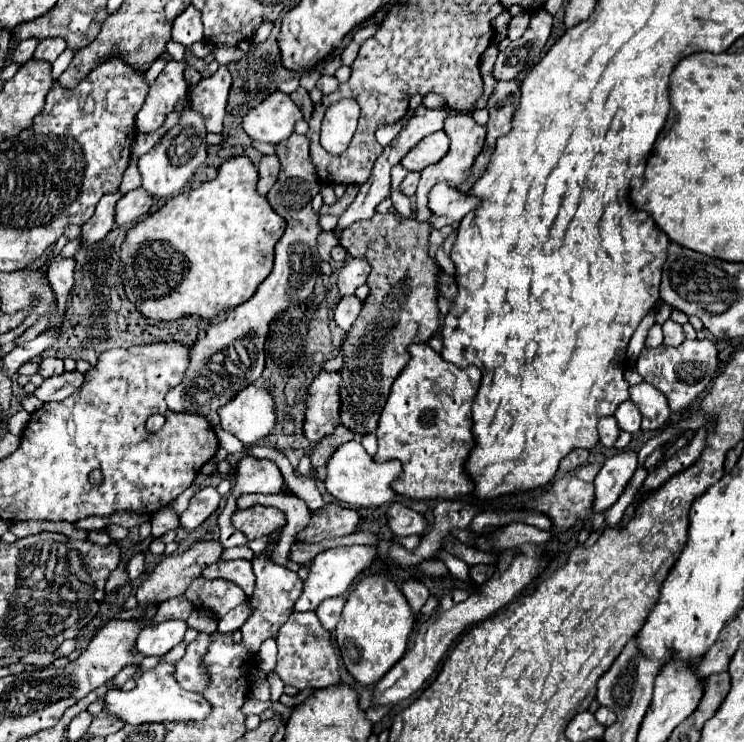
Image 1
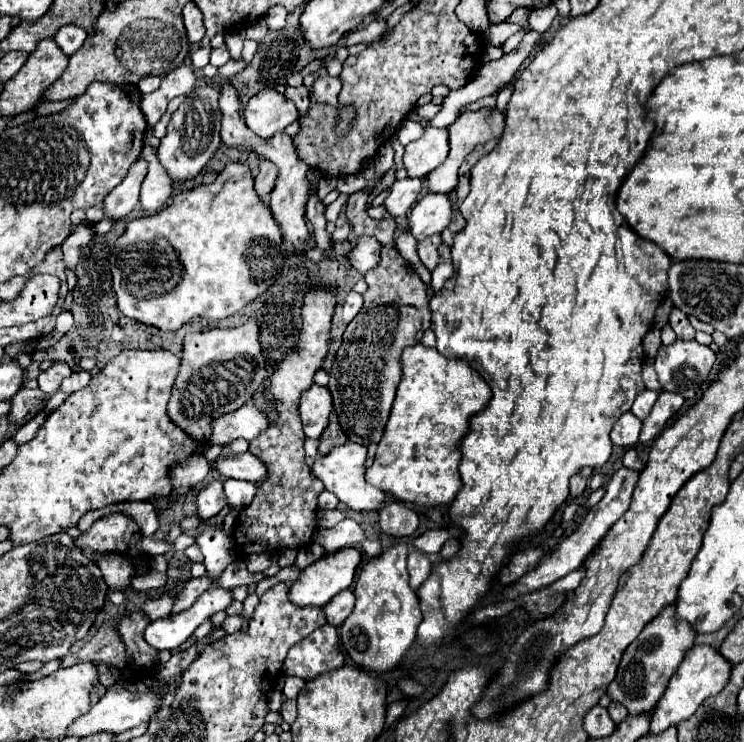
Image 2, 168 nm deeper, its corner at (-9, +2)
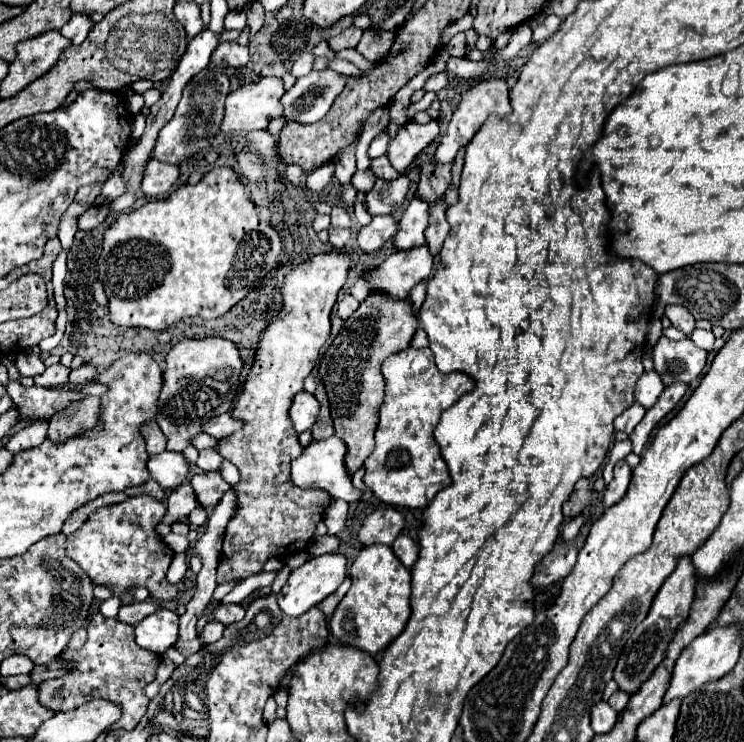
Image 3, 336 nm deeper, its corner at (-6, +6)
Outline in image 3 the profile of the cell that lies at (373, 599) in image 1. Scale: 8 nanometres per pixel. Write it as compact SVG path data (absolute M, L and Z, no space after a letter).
M370 545L364 547L358 555L358 559L350 567L350 577L352 577L352 587L346 593L346 597L340 601L338 609L334 611L330 619L330 631L338 639L340 645L344 647L354 647L370 657L378 657L406 627L410 619L410 573L400 565L400 559L392 553L392 547L388 545Z

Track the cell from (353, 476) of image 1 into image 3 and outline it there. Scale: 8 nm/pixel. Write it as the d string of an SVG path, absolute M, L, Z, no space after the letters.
M328 437L324 441L312 441L302 451L302 455L292 461L292 481L302 489L320 487L320 489L328 491L330 497L334 497L334 499L344 499L348 503L360 501L362 491L352 487L352 477L348 473L348 467L344 465L344 457L346 457L346 445L338 437Z

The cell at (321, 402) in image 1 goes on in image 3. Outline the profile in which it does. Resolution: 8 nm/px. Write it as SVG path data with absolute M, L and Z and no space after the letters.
M306 391L296 393L292 407L290 407L290 419L292 419L296 433L310 431L312 425L316 423L316 417L320 415L318 411L320 411L320 403L314 397L314 393L306 393Z

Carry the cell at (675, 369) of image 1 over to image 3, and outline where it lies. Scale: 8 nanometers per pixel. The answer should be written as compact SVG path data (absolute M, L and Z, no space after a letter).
M660 337L654 347L654 371L660 375L664 385L690 383L700 377L706 365L708 353L696 347L690 339L670 341Z

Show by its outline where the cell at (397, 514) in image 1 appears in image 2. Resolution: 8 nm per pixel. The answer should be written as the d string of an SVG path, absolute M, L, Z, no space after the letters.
M393 501L381 509L379 527L391 537L411 537L419 525L419 517L405 503Z

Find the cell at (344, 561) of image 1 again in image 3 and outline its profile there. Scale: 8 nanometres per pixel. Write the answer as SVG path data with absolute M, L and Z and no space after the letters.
M328 553L328 555L312 557L302 567L292 569L286 585L278 593L280 609L290 617L298 617L298 615L306 613L310 607L316 607L320 601L324 601L328 595L332 595L338 589L338 585L342 585L342 581L346 579L346 575L348 575L346 561L348 561L346 555L342 555L342 553Z

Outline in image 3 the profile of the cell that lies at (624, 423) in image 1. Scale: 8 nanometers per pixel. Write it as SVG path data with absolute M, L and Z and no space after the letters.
M648 371L640 377L640 381L636 383L636 393L634 393L634 399L636 403L640 403L644 409L648 409L656 399L658 395L664 391L664 385L660 381L660 377L654 373L654 371Z

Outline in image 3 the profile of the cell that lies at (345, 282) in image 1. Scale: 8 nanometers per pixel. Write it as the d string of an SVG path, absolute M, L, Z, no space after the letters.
M384 215L384 217L374 217L368 225L364 225L358 233L358 247L364 253L374 253L380 247L384 247L384 243L396 233L396 225L392 215Z

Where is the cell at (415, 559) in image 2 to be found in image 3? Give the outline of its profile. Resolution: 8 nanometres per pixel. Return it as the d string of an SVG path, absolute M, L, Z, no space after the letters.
M400 535L394 543L392 543L392 549L396 553L396 557L404 563L406 569L412 569L412 565L416 563L416 557L418 557L418 545L408 537L408 535Z

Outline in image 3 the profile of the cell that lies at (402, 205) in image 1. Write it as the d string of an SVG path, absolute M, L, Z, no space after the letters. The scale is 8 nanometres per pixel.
M428 279L426 281L420 281L414 289L412 289L412 293L410 293L410 301L414 301L412 305L414 305L414 313L418 311L418 307L422 305L422 301L424 301L424 297L426 297L426 287L428 287Z

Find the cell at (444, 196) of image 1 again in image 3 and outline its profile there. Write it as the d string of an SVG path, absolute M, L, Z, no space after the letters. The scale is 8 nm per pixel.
M414 197L406 211L402 213L402 221L394 239L396 249L414 249L424 245L424 231L428 227L428 203Z

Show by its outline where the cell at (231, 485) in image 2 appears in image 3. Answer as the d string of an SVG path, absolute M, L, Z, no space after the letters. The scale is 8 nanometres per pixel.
M224 461L224 465L222 465L220 473L222 473L224 481L226 481L230 487L234 487L234 485L238 485L238 483L240 483L240 471L238 471L238 469L236 469L232 463Z

